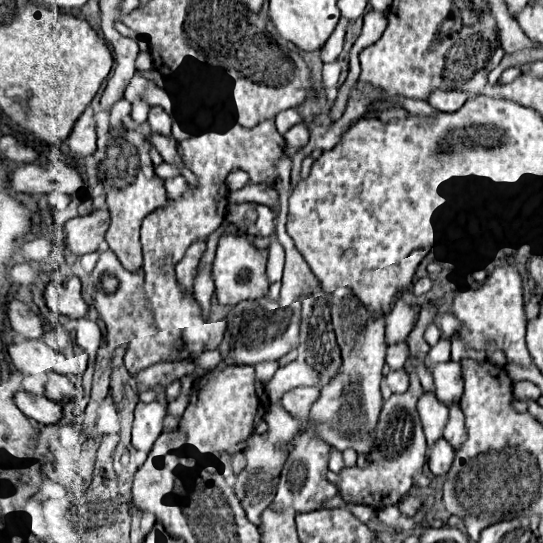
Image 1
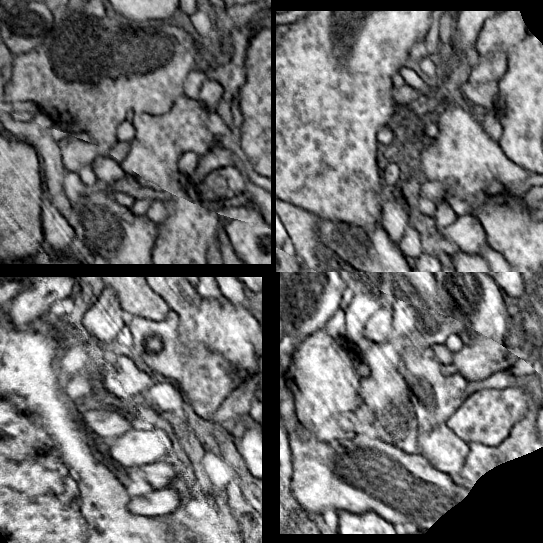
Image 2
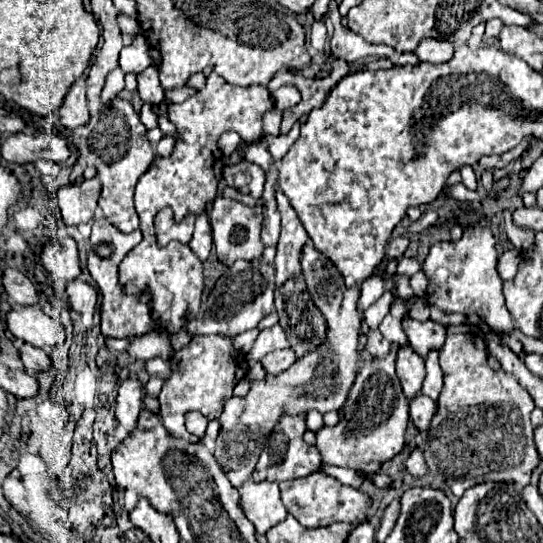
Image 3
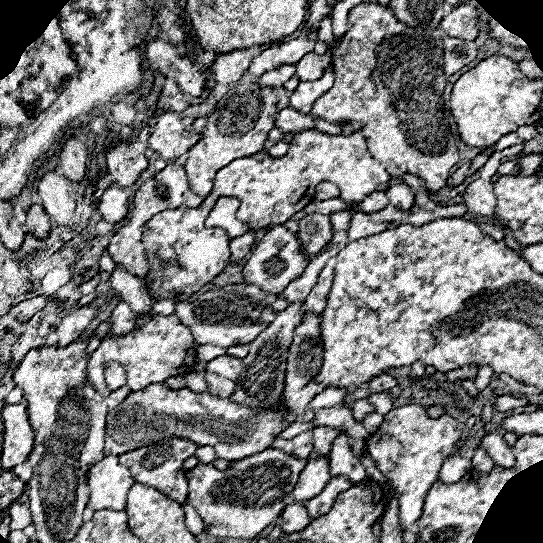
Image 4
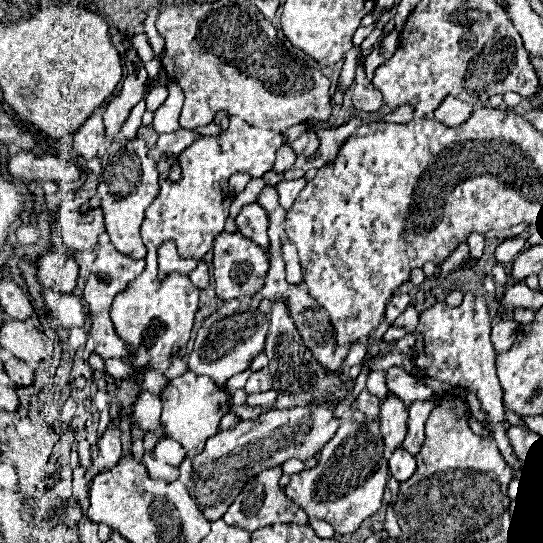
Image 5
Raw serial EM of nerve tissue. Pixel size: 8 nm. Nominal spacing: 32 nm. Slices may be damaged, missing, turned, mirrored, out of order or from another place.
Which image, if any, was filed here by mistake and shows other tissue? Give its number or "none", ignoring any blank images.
none

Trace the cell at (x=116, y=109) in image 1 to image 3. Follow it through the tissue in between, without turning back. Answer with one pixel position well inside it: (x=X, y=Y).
(x=115, y=82)

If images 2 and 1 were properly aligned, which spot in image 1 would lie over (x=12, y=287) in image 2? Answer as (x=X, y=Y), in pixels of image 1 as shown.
(x=27, y=154)

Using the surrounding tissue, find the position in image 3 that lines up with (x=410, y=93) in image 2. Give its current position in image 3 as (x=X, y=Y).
(x=459, y=191)

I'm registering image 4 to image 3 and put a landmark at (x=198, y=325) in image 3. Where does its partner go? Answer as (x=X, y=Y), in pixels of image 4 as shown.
(x=183, y=308)

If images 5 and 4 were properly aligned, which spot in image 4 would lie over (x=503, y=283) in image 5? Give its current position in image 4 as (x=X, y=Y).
(x=482, y=425)

